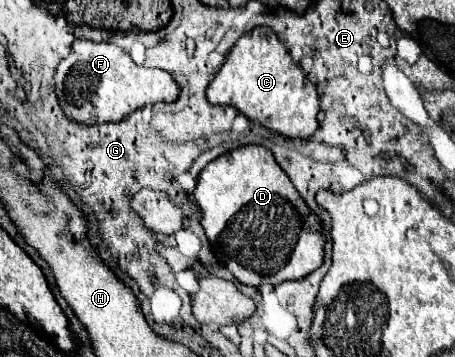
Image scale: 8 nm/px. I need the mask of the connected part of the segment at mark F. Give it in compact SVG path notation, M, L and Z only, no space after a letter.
M76 40L70 54L58 64L54 82L54 92L66 118L78 124L120 122L128 114L148 104L170 104L178 98L178 86L168 72L136 66L126 52L108 42Z

